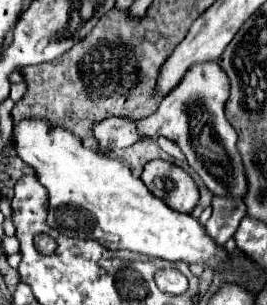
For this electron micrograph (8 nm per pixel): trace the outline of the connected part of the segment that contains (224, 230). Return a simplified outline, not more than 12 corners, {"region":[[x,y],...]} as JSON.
{"region":[[213,197],[205,223],[215,243],[235,235],[247,209],[243,201]]}

